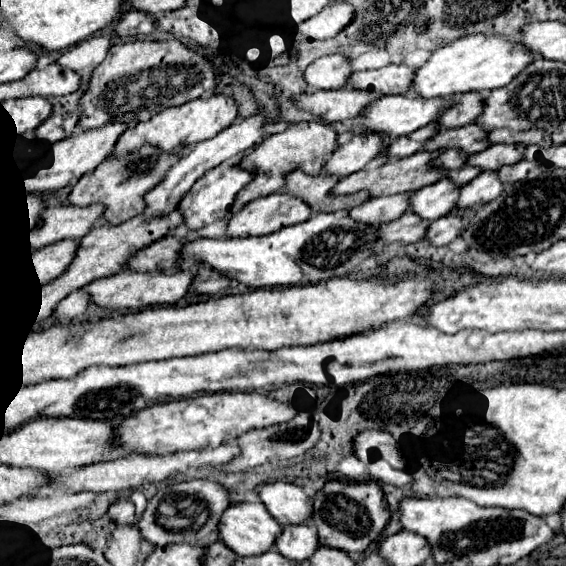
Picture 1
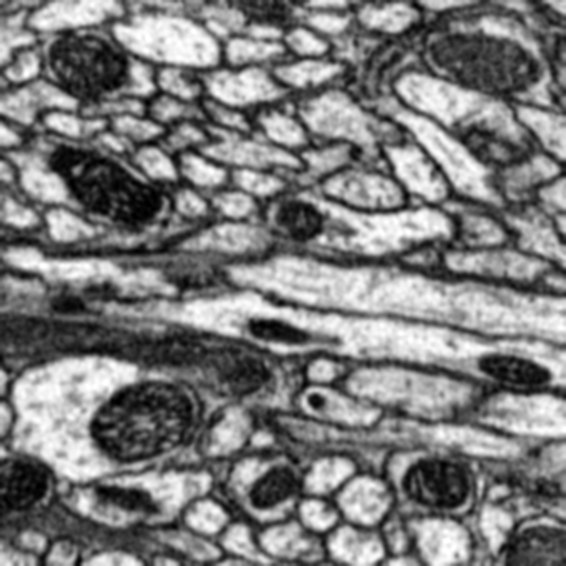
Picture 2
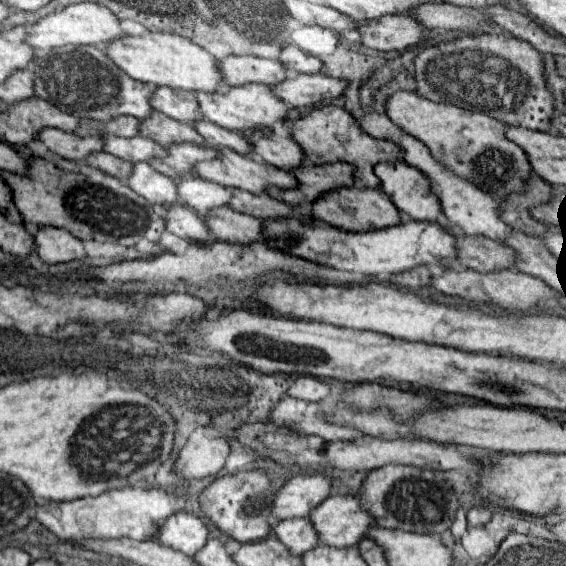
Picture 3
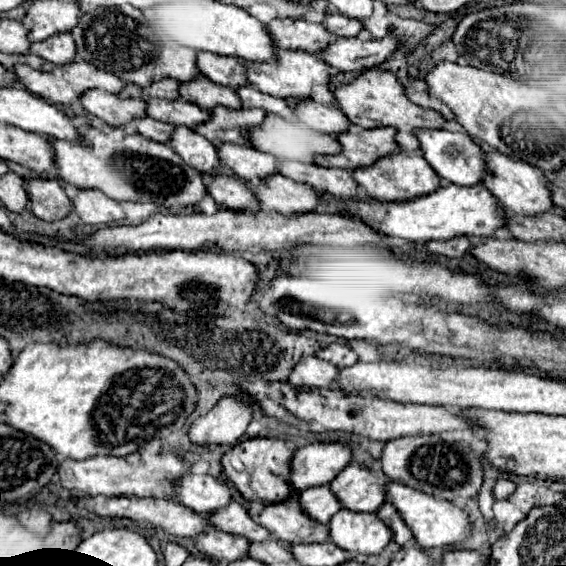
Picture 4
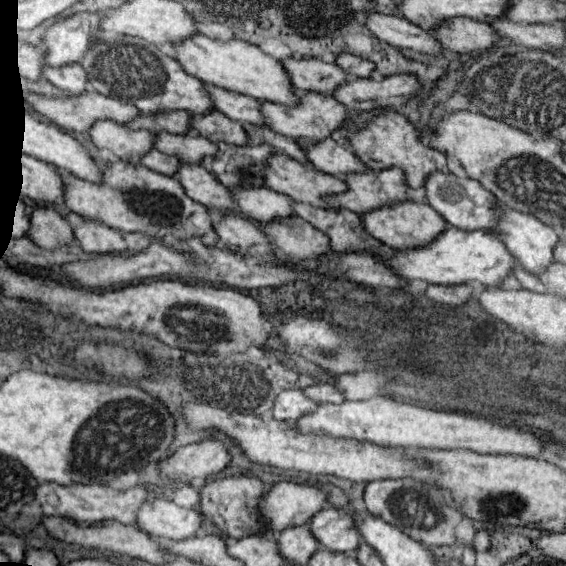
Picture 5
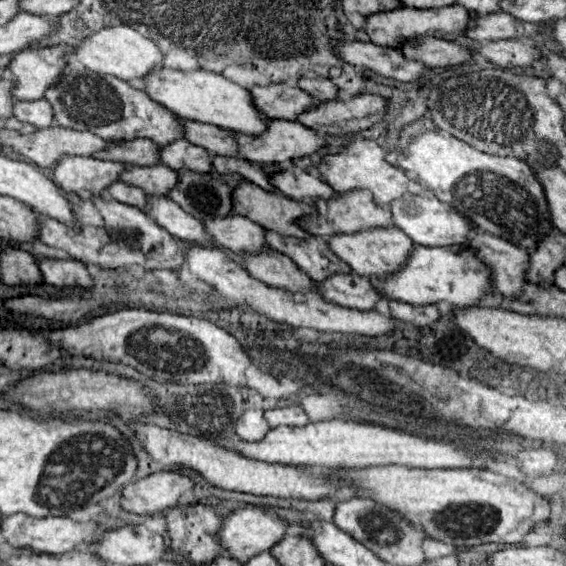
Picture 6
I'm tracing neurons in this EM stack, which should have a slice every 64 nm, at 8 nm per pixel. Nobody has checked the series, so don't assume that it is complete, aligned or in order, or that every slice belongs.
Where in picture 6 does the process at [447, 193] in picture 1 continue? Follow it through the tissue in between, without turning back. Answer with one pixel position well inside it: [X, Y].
[235, 233]

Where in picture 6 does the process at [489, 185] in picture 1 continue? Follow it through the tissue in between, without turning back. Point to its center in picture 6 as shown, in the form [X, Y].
[171, 218]

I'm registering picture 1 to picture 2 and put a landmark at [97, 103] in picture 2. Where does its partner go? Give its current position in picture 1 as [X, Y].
[528, 136]

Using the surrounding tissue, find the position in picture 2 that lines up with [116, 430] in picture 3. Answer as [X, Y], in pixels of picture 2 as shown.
[131, 414]

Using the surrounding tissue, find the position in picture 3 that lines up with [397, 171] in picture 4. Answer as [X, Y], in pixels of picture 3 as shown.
[364, 208]

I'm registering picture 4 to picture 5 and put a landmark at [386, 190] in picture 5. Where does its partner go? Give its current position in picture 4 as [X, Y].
[387, 150]

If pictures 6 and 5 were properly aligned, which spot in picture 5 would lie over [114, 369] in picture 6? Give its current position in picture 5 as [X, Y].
[148, 340]

